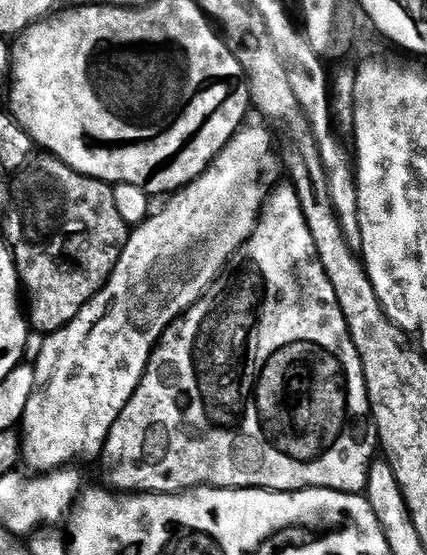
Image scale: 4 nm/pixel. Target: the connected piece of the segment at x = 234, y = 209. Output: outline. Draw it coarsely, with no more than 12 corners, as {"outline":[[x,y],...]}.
{"outline":[[241,128],[43,338],[29,470],[99,458],[164,333],[252,240],[272,137]]}

